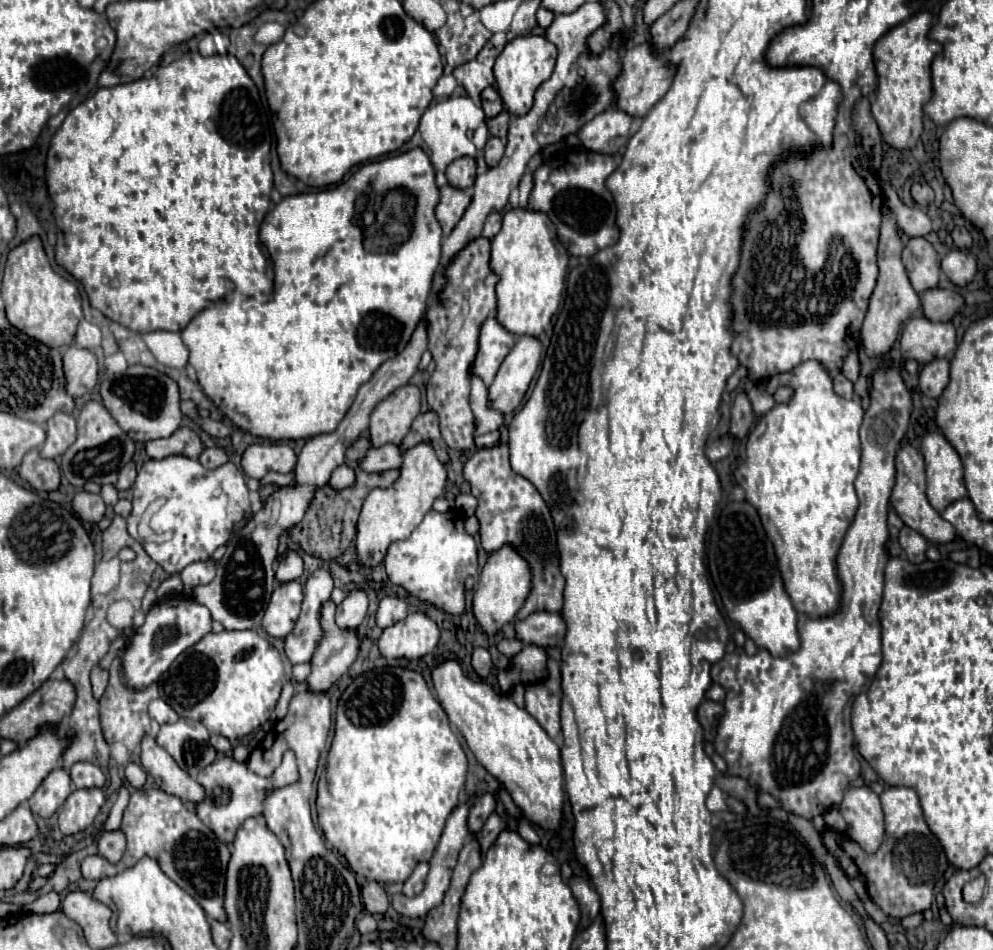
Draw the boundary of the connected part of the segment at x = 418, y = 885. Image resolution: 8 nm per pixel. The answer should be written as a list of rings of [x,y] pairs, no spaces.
[[[420,862],[420,864],[414,868],[412,876],[404,882],[404,890],[402,890],[402,892],[404,892],[406,896],[418,896],[418,894],[422,892],[422,888],[424,888],[426,876],[428,876],[428,862]]]

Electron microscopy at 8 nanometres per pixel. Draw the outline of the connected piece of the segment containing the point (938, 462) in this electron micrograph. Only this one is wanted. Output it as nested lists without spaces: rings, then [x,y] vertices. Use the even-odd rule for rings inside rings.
[[[940,432],[926,434],[921,451],[926,460],[928,502],[938,512],[944,512],[946,506],[966,496],[964,468],[960,456]]]

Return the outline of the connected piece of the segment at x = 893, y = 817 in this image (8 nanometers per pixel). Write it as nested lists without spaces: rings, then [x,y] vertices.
[[[886,788],[880,794],[880,804],[884,808],[886,836],[876,854],[866,854],[858,844],[846,840],[842,834],[830,828],[822,832],[822,844],[838,860],[838,866],[846,874],[852,874],[864,882],[870,898],[886,916],[906,918],[932,906],[934,884],[948,868],[948,860],[936,836],[924,822],[918,794],[912,788]]]

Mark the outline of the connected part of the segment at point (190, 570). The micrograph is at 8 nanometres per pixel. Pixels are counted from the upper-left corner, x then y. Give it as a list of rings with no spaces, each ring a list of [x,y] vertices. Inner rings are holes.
[[[212,560],[194,562],[194,564],[186,566],[180,572],[180,578],[182,578],[182,584],[184,584],[184,594],[192,596],[192,588],[196,588],[200,584],[208,584],[214,578],[214,572],[216,572],[216,564]]]

